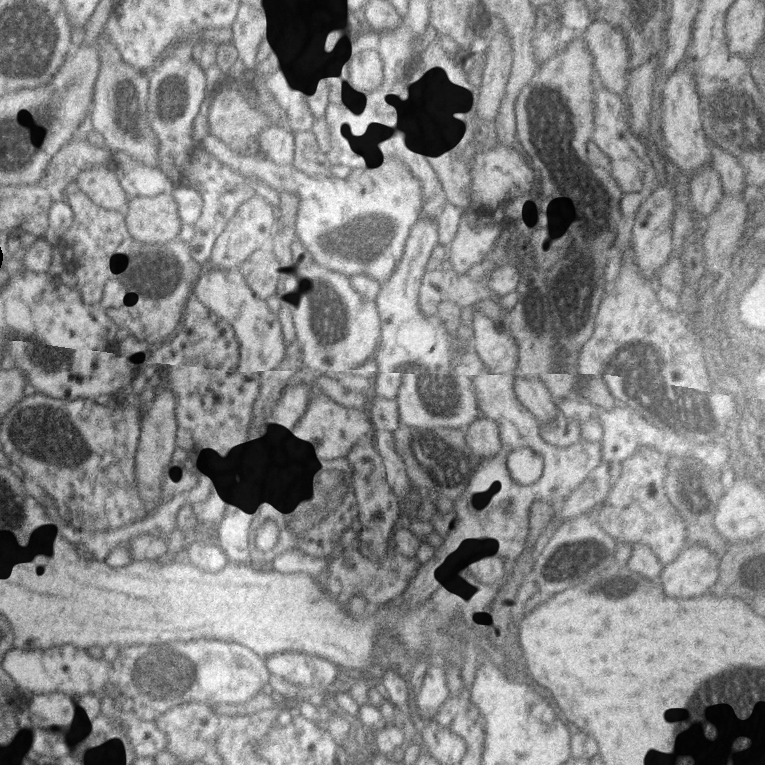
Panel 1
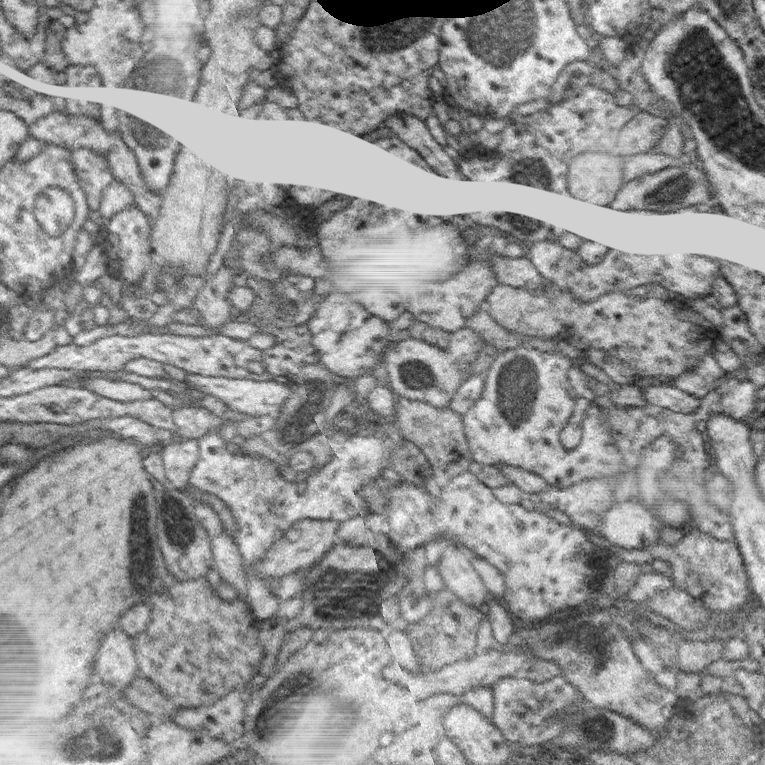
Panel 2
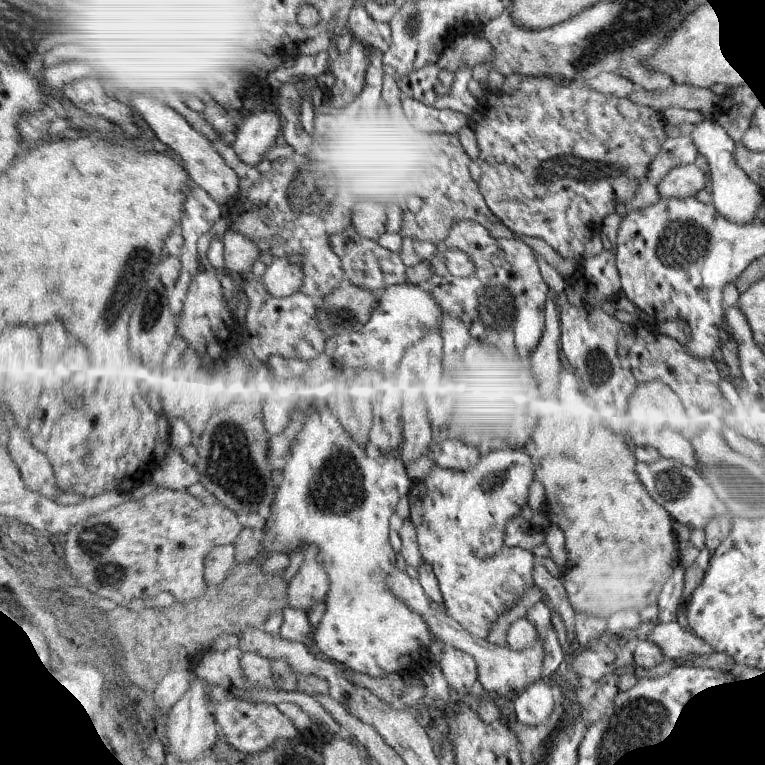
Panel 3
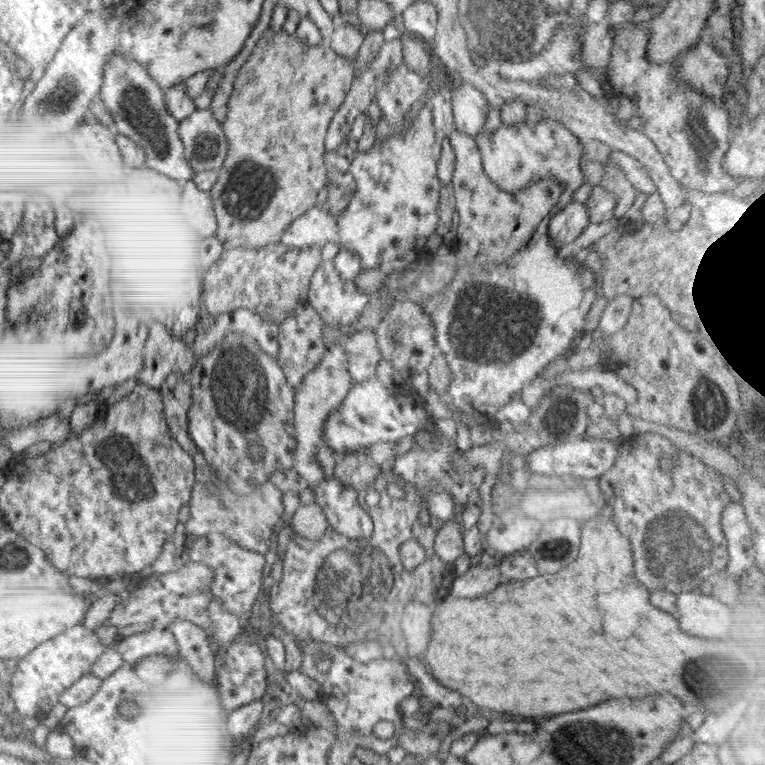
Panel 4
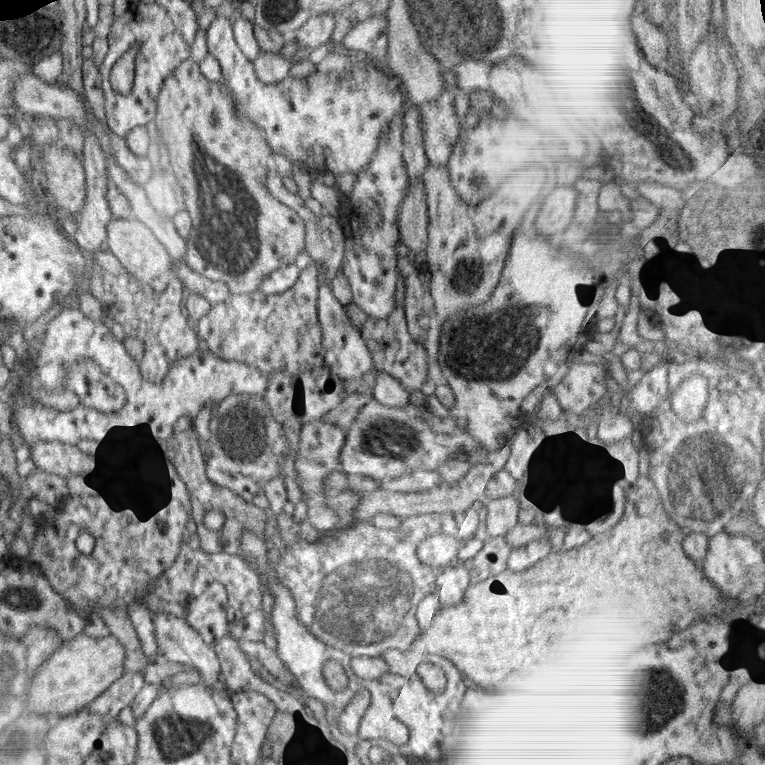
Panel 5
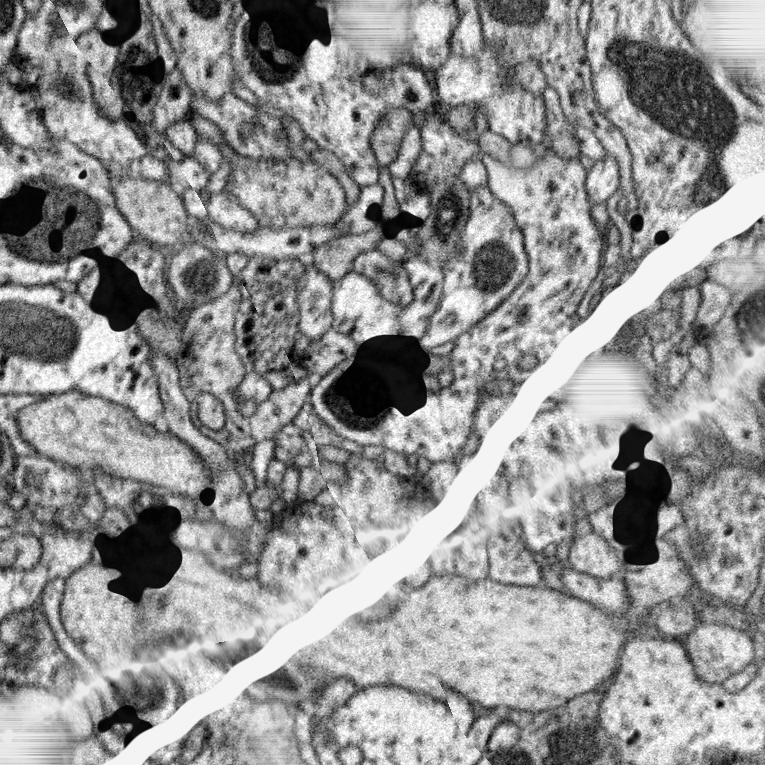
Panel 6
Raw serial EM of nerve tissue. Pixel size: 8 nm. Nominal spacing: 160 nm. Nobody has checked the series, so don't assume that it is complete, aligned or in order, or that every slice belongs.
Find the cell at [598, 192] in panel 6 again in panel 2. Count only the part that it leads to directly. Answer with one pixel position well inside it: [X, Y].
[458, 574]

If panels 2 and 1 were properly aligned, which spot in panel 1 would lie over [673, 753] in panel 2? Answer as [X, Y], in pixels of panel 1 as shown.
[636, 8]

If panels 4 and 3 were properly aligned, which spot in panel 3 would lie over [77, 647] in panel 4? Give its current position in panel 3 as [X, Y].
[479, 4]

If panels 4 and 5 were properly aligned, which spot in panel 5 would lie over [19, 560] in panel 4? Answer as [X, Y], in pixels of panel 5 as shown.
[44, 614]

